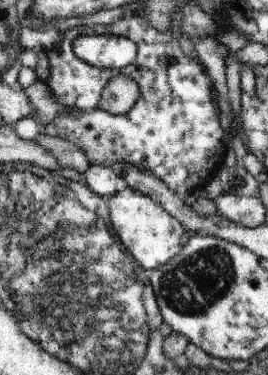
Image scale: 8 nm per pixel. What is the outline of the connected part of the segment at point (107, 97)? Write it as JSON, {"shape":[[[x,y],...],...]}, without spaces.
{"shape":[[[118,74],[104,86],[96,107],[110,114],[124,114],[134,106],[139,96],[140,87],[136,84],[136,81],[129,76]]]}

